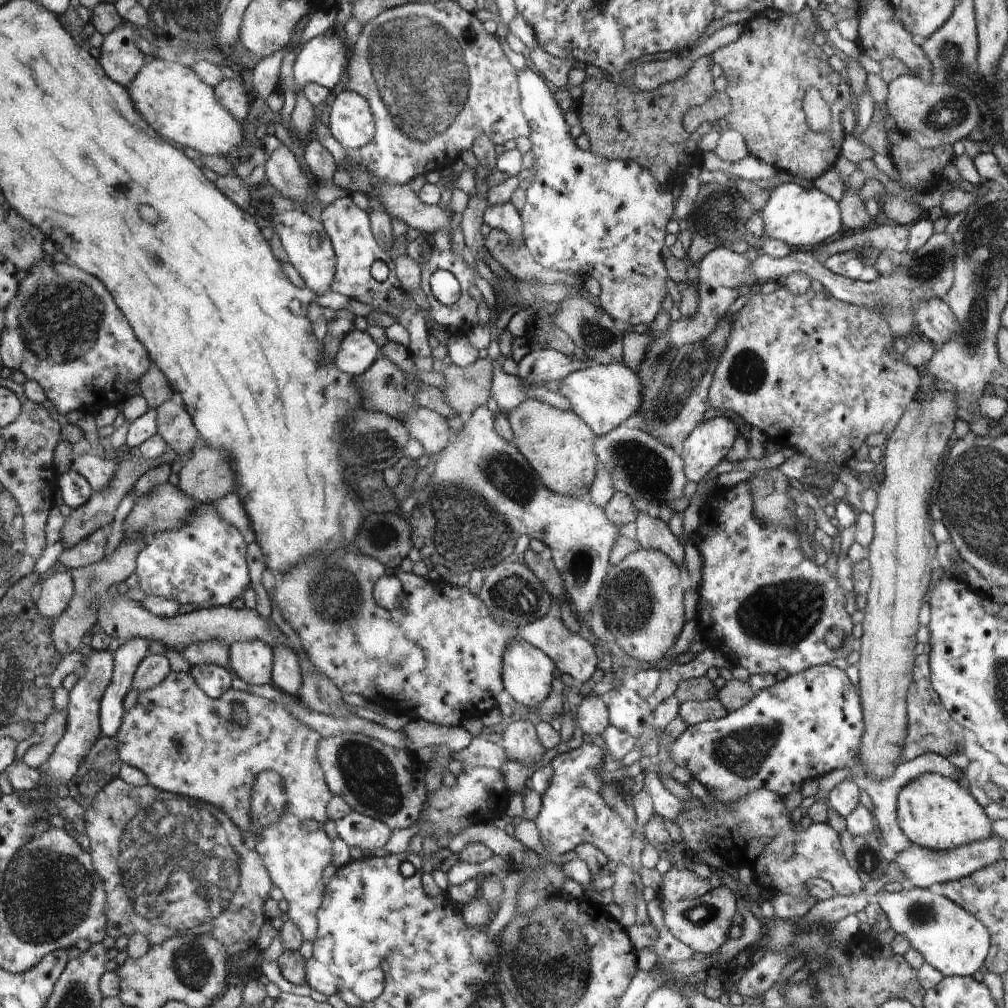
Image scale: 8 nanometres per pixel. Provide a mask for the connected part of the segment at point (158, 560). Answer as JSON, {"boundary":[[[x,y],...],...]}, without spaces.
{"boundary":[[[203,503],[190,522],[174,530],[158,532],[148,544],[148,548],[138,554],[136,574],[138,586],[149,596],[163,596],[170,600],[178,600],[180,604],[197,604],[199,609],[214,608],[214,606],[232,606],[240,604],[244,588],[248,586],[248,566],[246,566],[246,542],[244,532],[228,518],[220,514],[216,504]]]}

